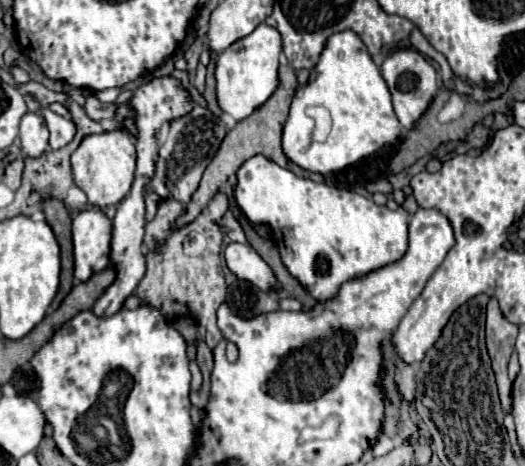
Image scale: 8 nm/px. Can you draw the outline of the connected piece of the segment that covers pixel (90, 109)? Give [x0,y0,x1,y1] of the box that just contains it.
[84,97,118,119]

